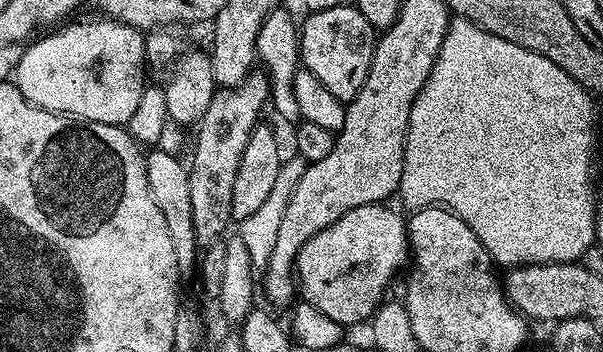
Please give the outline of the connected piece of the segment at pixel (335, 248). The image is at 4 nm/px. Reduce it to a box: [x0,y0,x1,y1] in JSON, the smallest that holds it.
[295,204,409,328]

